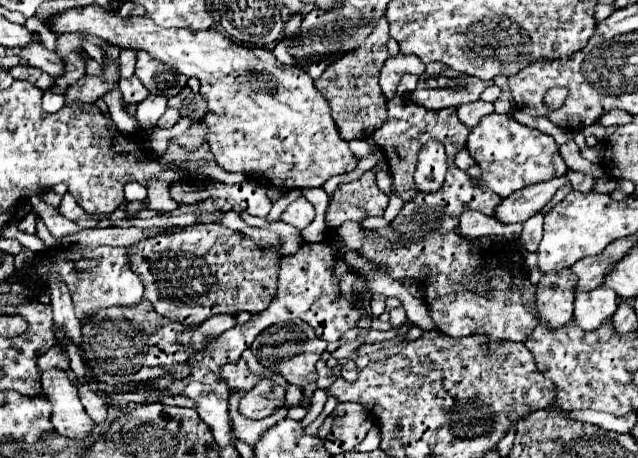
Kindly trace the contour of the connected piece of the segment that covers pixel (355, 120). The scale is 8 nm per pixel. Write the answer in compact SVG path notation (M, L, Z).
M381 18L373 34L367 36L365 40L367 44L363 48L341 56L323 72L321 78L315 80L315 86L329 102L331 116L337 124L341 138L345 140L353 138L369 140L371 134L387 120L387 100L379 88L379 72L381 66L385 64L385 58L389 58L387 40L389 40L389 24L387 18Z

